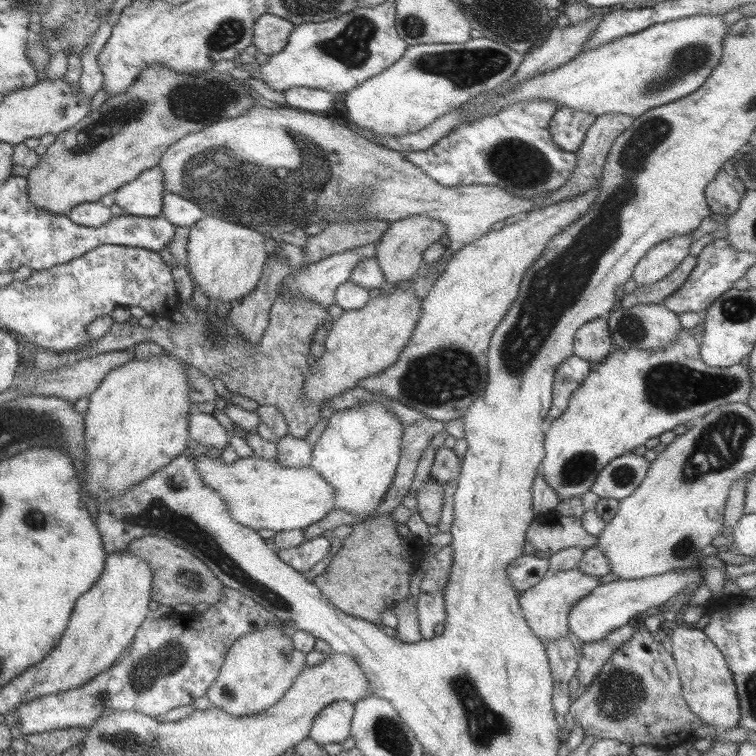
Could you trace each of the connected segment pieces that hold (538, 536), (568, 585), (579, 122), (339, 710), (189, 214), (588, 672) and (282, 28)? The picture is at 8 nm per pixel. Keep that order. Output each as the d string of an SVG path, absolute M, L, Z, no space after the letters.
M552 511L547 514L535 515L525 532L524 540L527 541L537 552L551 555L565 548L579 548L587 550L596 547L597 538L585 533L579 519L574 517L553 516Z
M577 567L566 571L545 573L537 583L518 595L518 604L526 626L543 643L567 636L567 614L572 606L590 590L599 586L599 577L583 574Z
M559 105L548 120L548 134L553 144L567 154L573 154L583 141L587 127L595 117L591 113L581 112Z
M335 701L323 707L311 721L308 737L321 746L341 743L348 737L353 705L347 701Z
M165 193L161 203L161 216L165 217L174 226L193 226L204 212L195 206L193 202L177 196L177 194Z
M633 621L627 625L612 630L606 637L599 641L587 642L581 644L580 653L575 669L575 678L579 682L578 693L582 691L589 682L596 678L597 672L611 653L615 651L617 645L629 640L633 631L641 624Z
M271 14L262 15L253 24L252 39L249 44L267 57L278 54L285 49L293 28L294 26L283 18Z

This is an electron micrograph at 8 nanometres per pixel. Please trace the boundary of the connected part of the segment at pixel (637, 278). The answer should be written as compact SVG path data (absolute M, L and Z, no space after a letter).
M691 233L675 235L645 251L641 260L633 265L631 280L639 286L648 286L671 273L688 255Z

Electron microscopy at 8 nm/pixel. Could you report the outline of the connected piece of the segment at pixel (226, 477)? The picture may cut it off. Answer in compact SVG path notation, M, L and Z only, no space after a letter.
M205 455L193 457L201 482L219 494L227 506L229 517L250 530L275 532L305 529L321 521L334 510L333 488L308 467L283 467L274 460L255 456L239 458L232 463Z

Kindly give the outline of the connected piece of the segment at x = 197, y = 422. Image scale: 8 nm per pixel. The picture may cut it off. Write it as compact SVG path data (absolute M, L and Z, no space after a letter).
M192 409L187 421L189 421L189 426L187 426L189 440L207 449L217 448L221 451L228 445L229 434L217 423L212 414Z

